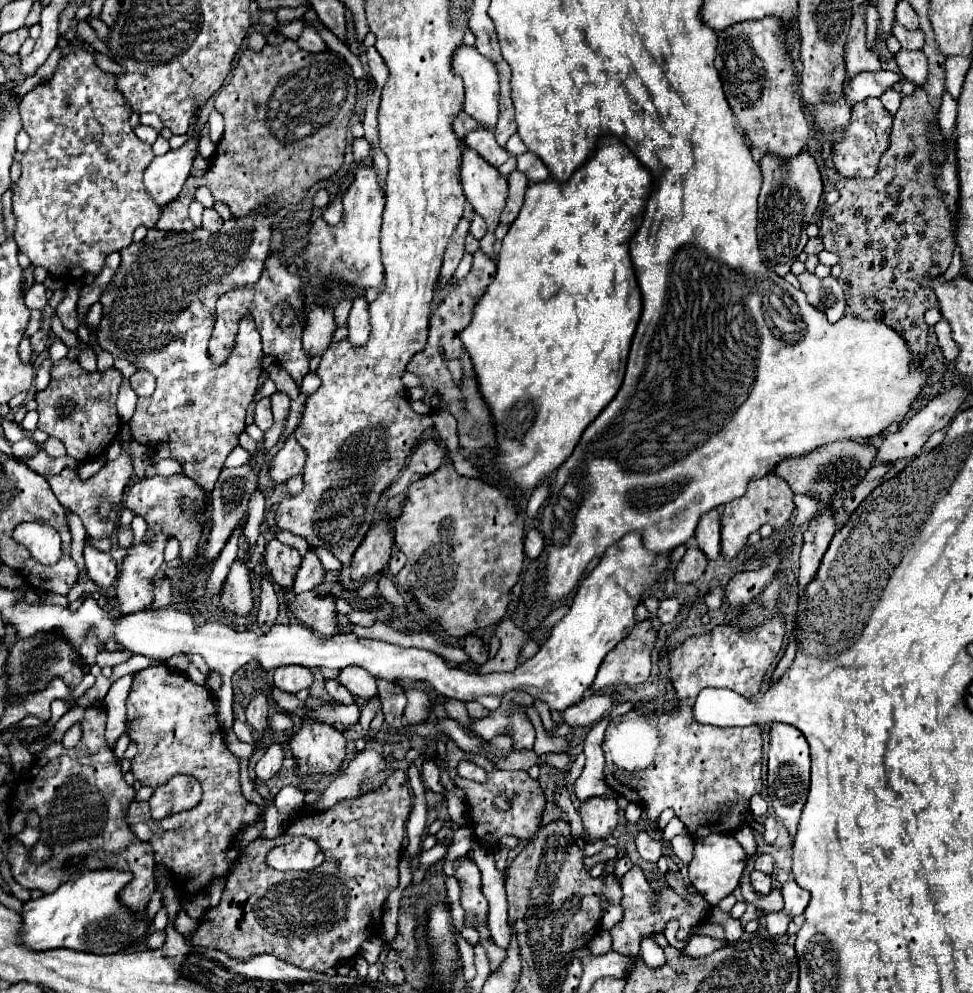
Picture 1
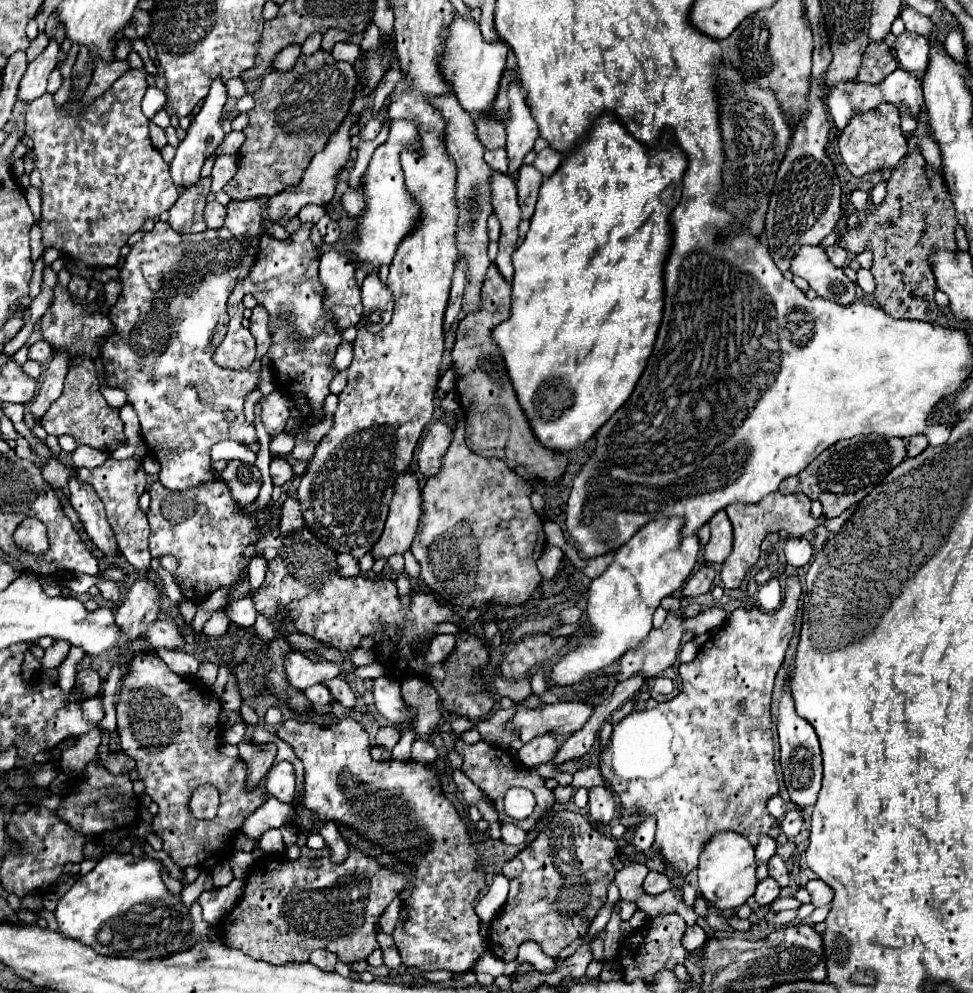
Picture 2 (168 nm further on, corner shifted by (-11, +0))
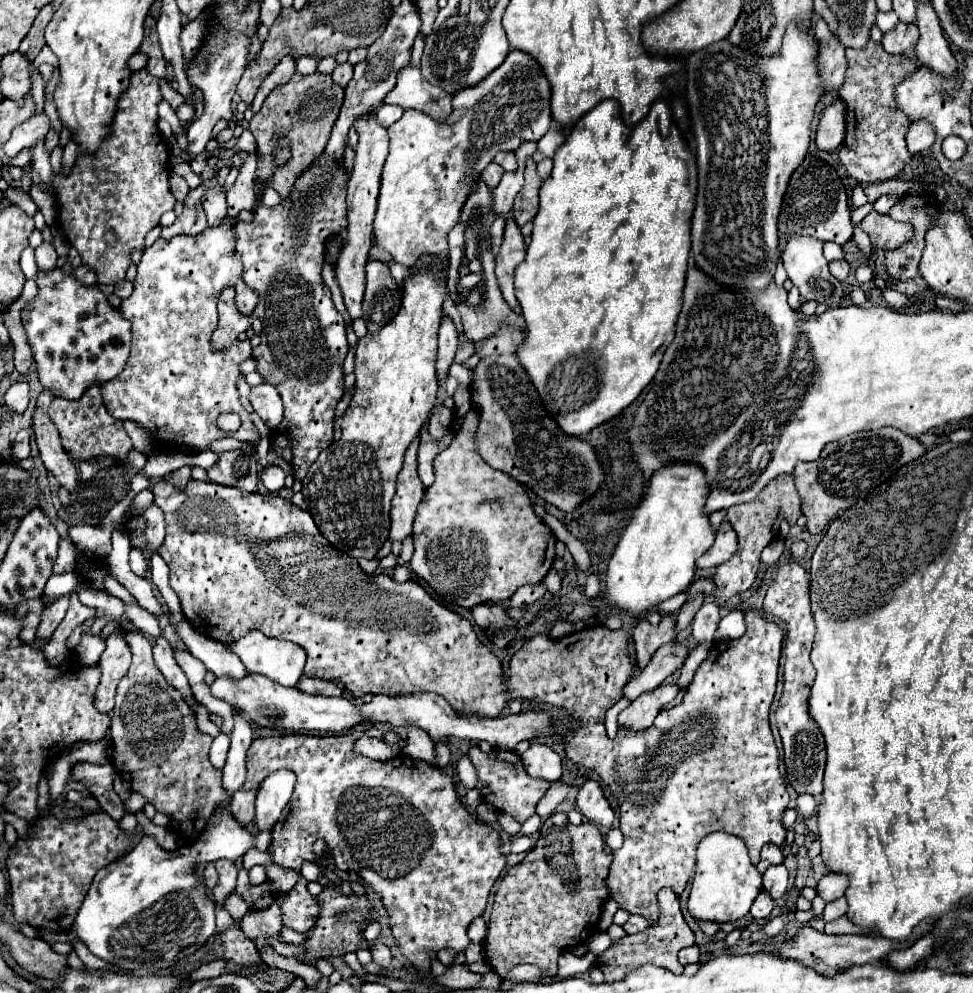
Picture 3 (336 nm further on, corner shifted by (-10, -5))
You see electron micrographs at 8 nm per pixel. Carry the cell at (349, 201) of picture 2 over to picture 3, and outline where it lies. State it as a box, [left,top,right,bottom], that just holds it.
[335,116,389,320]

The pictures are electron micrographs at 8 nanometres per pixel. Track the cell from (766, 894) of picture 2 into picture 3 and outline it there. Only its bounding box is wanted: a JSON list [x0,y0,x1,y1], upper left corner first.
[749,890,775,918]

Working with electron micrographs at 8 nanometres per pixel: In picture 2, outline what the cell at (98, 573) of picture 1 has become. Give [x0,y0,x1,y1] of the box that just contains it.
[68,469,116,561]

